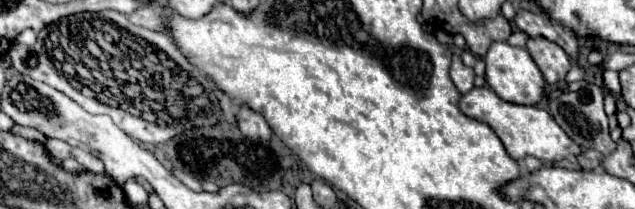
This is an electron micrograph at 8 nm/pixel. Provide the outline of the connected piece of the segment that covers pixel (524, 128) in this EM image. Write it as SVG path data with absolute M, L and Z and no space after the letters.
M474 87L460 99L460 111L476 121L482 121L494 129L494 133L504 143L508 155L512 159L522 159L526 155L532 155L544 163L556 163L568 157L576 157L586 147L580 147L576 141L568 139L564 129L552 119L552 115L536 105L516 105L500 99L490 87Z

